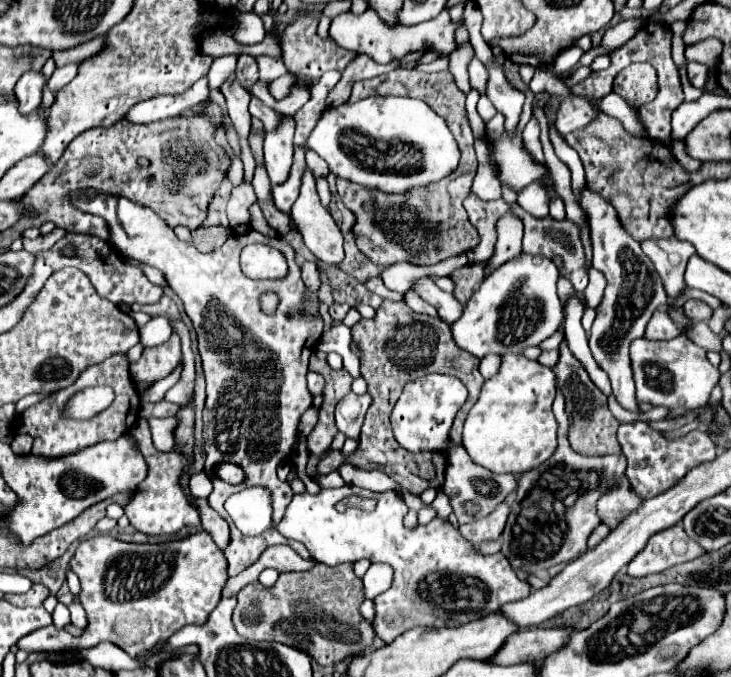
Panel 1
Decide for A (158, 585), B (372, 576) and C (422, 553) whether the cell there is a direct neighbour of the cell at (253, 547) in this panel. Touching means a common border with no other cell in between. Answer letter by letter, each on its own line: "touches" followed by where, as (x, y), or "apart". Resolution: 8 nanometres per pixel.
A: touches (227, 563)
B: apart
C: touches (294, 540)

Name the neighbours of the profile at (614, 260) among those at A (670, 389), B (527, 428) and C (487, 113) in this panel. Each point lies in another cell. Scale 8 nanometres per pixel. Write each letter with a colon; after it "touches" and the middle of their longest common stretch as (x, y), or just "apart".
A: touches (631, 366)
B: apart
C: apart

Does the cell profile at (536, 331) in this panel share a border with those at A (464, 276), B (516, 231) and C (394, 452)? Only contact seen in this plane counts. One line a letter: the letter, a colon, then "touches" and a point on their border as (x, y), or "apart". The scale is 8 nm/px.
A: touches (469, 299)
B: touches (504, 263)
C: touches (460, 346)

